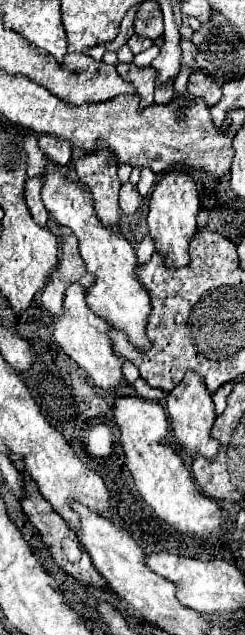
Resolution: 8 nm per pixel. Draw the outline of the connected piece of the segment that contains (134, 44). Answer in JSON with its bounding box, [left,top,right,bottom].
[127,35,153,55]

